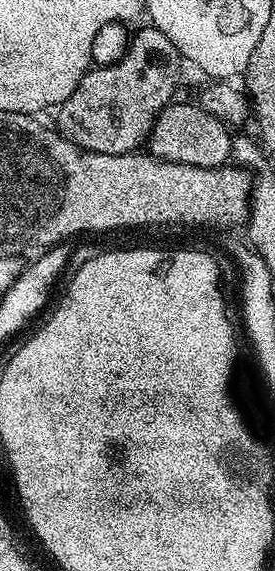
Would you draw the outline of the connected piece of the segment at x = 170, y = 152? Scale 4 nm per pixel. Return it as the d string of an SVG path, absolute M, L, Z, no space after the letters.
M170 103L161 110L157 122L149 132L147 149L152 156L171 163L183 163L191 167L220 169L230 160L234 134L230 126L215 115L203 111L195 103L177 105Z

